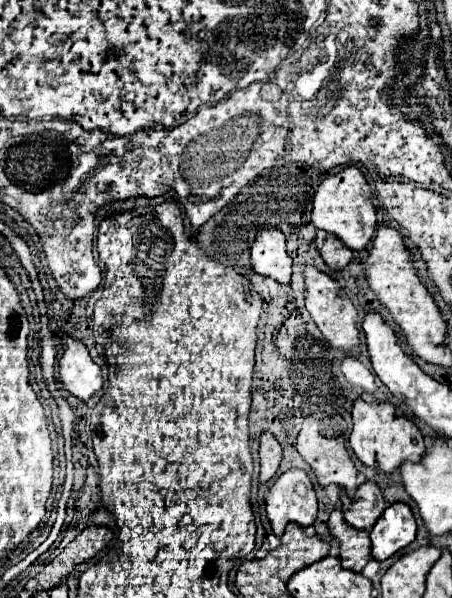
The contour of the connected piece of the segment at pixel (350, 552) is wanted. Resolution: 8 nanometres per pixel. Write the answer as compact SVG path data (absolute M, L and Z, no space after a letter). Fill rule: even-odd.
M332 510L330 520L328 520L328 528L338 538L342 566L348 570L360 572L366 566L366 562L370 560L370 536L368 536L368 532L352 528L344 520L342 510Z

